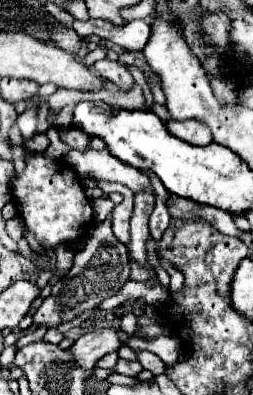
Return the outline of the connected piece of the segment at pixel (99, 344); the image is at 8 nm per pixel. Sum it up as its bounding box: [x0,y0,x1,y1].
[72,327,120,371]

